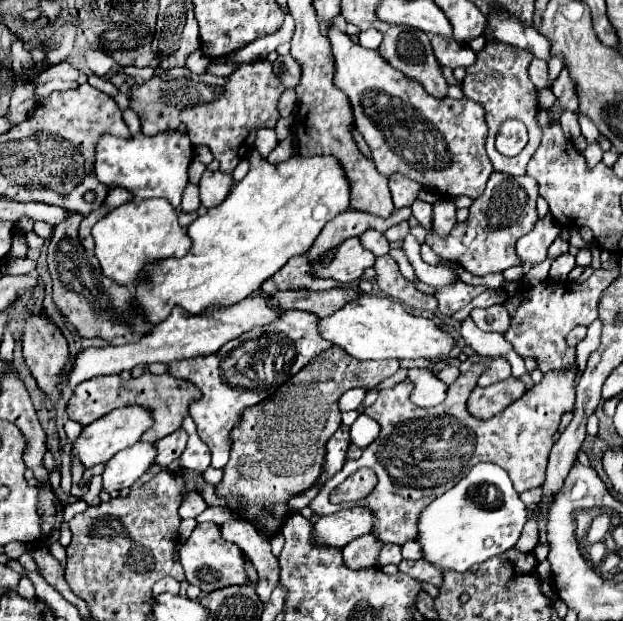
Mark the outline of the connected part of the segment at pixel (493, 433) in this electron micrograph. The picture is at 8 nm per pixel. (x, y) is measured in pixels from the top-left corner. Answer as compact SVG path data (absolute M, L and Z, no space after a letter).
M473 365L471 371L459 375L457 381L449 387L447 399L433 407L423 409L411 403L409 393L413 383L409 379L379 391L377 401L365 409L365 415L375 419L381 425L381 435L369 447L363 449L363 455L357 461L345 461L343 471L331 477L311 501L311 509L317 515L329 515L341 511L345 503L331 505L329 493L341 485L351 473L361 467L373 467L379 483L375 489L357 503L347 503L347 507L363 505L375 511L373 531L384 544L405 545L407 541L419 539L419 515L421 511L451 485L467 475L467 471L483 461L503 467L517 493L523 493L533 487L541 487L547 467L547 457L553 447L551 437L559 427L561 415L575 409L575 377L577 365L565 369L555 369L543 375L543 381L527 391L521 399L513 401L495 417L483 421L473 417L467 411L467 399L483 365Z

